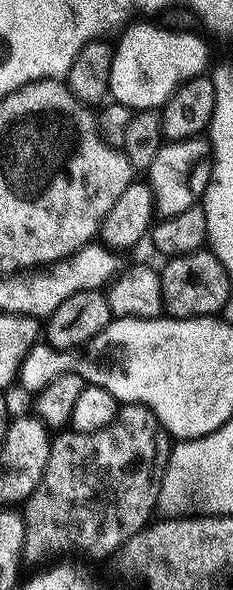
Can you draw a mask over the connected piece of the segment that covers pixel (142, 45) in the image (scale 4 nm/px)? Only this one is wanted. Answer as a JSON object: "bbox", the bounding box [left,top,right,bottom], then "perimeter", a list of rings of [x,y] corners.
{"bbox":[108,22,209,110],"perimeter":[[[133,22],[119,33],[118,39],[120,41],[115,41],[112,53],[108,90],[115,103],[125,104],[127,108],[133,110],[163,109],[165,102],[175,94],[181,84],[185,84],[187,80],[193,80],[209,67],[208,48],[204,45],[203,38],[196,32],[171,32],[152,22]]]}

